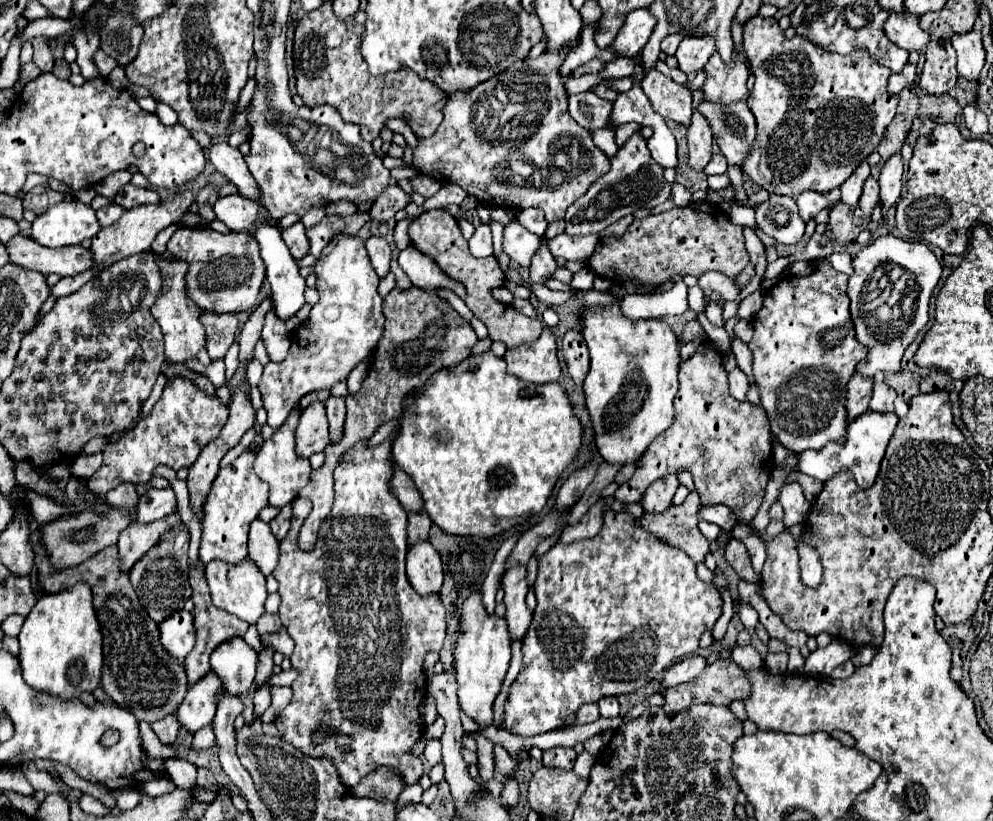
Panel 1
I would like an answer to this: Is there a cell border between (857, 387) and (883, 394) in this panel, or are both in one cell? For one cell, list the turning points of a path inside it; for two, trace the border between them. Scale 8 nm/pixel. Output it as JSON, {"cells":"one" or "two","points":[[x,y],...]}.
{"cells":"two","points":[[869,411],[870,400],[873,394],[873,383],[875,380]]}

